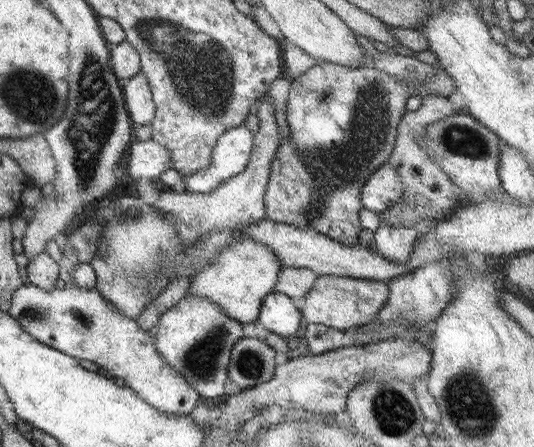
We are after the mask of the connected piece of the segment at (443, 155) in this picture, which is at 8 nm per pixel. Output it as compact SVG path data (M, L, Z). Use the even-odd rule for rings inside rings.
M457 113L426 128L418 143L422 149L448 174L449 180L476 201L486 199L488 192L503 192L499 176L500 142L496 133L472 116Z

